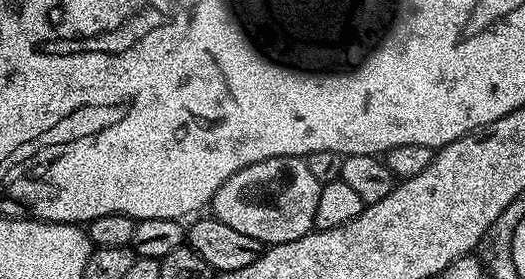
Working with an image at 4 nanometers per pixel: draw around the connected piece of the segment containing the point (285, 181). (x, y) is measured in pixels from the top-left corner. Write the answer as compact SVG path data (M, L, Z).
M270 158L241 168L211 197L210 213L242 236L252 237L268 247L301 240L315 229L320 183L309 173L301 158Z

